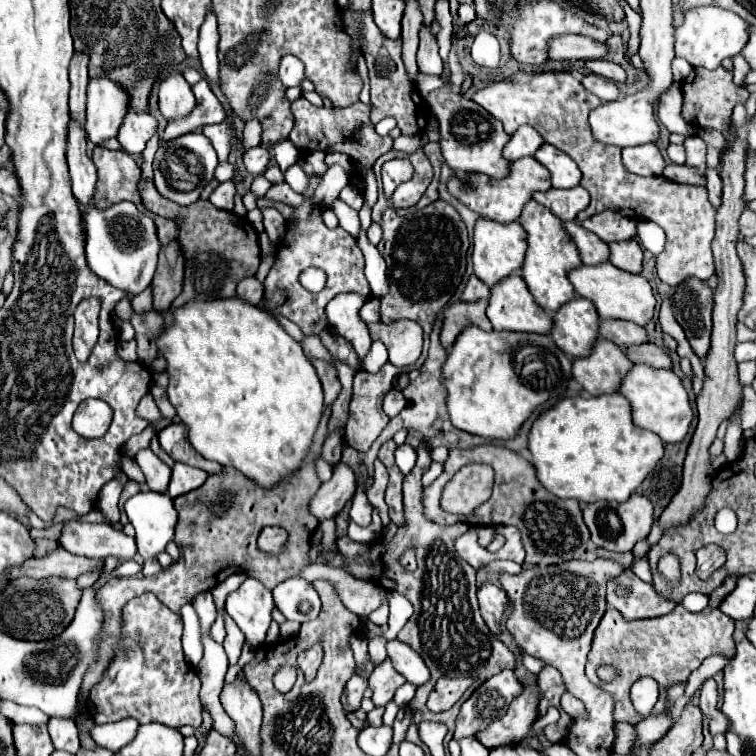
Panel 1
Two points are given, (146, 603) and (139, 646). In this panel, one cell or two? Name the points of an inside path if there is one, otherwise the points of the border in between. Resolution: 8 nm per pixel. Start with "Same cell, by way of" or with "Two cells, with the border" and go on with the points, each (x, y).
Same cell, by way of (143, 637)

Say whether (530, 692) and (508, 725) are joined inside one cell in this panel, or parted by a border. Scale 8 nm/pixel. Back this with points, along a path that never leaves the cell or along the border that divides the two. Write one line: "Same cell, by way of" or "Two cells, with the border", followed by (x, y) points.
Same cell, by way of (527, 712)

